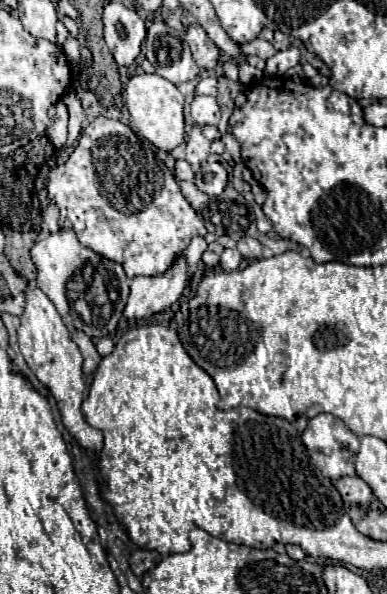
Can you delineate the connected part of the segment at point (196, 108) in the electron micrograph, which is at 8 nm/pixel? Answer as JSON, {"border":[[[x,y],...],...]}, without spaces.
{"border":[[[195,96],[193,104],[191,104],[191,116],[197,126],[205,126],[205,124],[217,126],[219,118],[221,118],[217,100],[213,96]]]}

